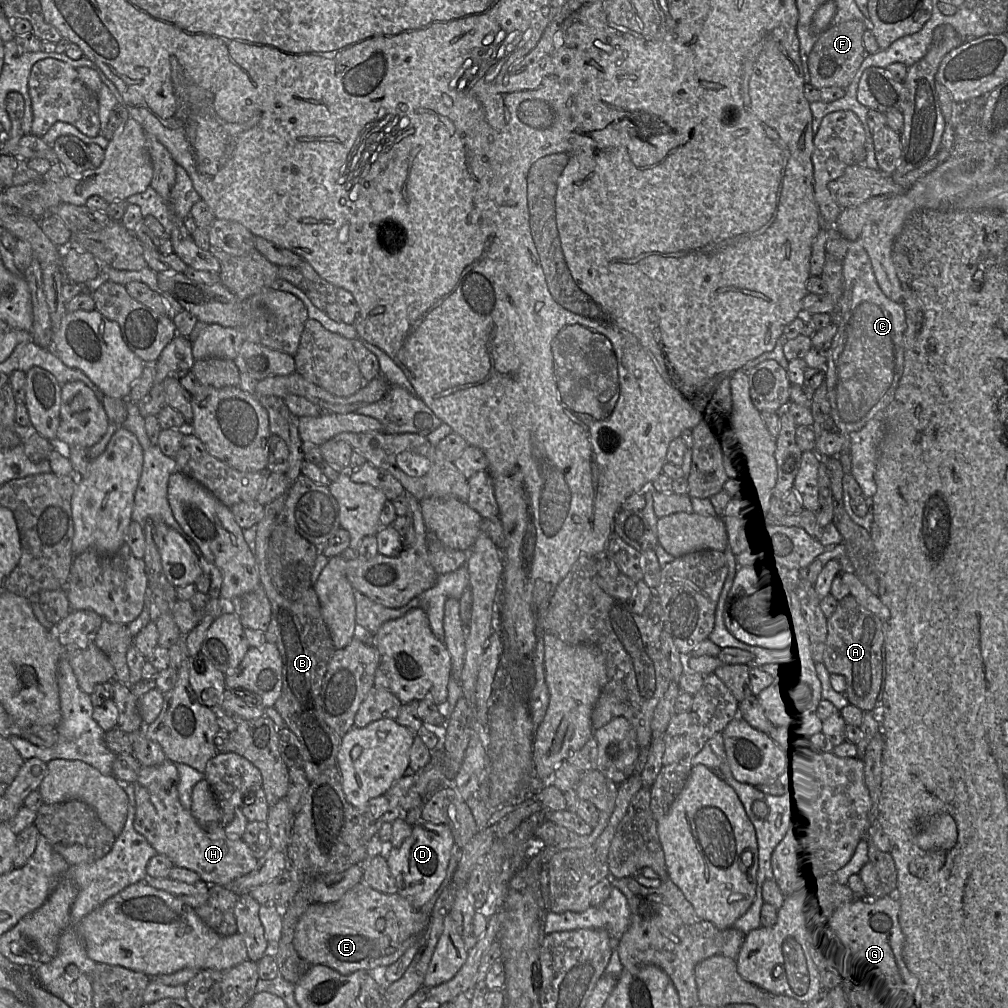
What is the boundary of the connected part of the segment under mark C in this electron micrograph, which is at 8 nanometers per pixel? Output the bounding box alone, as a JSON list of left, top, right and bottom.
[825,239,906,499]

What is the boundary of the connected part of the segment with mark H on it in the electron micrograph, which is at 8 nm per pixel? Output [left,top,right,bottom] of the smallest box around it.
[134,760,258,885]

